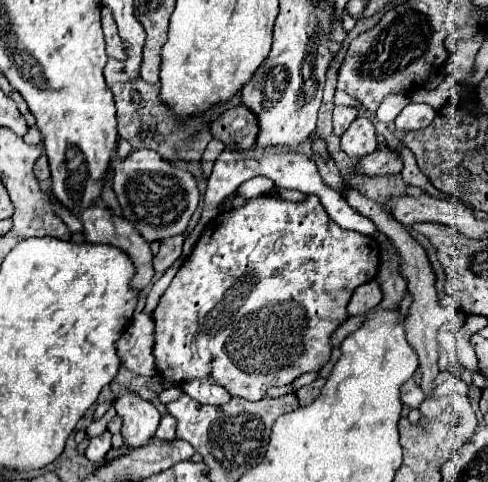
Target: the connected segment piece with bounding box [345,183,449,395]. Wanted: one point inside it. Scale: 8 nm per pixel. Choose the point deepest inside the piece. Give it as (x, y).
(424, 316)

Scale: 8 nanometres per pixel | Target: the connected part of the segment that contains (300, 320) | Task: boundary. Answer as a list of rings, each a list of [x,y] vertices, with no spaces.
[[[261,195],[261,197],[249,199],[247,205],[241,209],[231,209],[231,211],[217,215],[205,227],[193,253],[185,259],[185,263],[181,265],[181,269],[173,277],[169,289],[161,297],[157,309],[153,311],[153,319],[155,319],[155,351],[153,351],[153,355],[155,355],[155,363],[157,363],[157,375],[171,379],[173,383],[187,383],[193,379],[211,377],[217,385],[225,387],[231,395],[237,395],[237,397],[243,397],[249,401],[257,401],[257,399],[265,397],[269,387],[289,385],[303,373],[319,371],[331,359],[333,331],[349,317],[347,303],[349,303],[353,291],[359,285],[375,279],[375,275],[379,271],[379,255],[381,255],[381,249],[379,249],[379,243],[375,241],[375,237],[371,239],[367,235],[341,229],[335,221],[329,219],[329,215],[325,213],[317,195],[309,195],[299,203]]]

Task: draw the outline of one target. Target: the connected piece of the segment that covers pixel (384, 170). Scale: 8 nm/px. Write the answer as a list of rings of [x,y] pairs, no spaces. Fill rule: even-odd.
[[[377,149],[375,153],[363,157],[357,165],[359,173],[365,175],[395,175],[403,169],[401,157],[391,149]]]

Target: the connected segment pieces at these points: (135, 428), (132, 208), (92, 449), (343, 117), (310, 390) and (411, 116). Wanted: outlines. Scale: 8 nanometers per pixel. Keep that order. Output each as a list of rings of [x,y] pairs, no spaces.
[[[123,393],[115,399],[115,411],[123,419],[123,439],[131,447],[141,447],[153,439],[159,425],[159,411],[137,393]]]
[[[151,149],[133,151],[127,159],[117,163],[113,171],[113,191],[123,209],[123,217],[135,225],[147,243],[165,241],[175,235],[183,235],[199,205],[197,181],[189,171],[171,167]]]
[[[105,431],[99,437],[93,437],[89,441],[89,447],[85,449],[85,457],[95,463],[95,461],[101,461],[109,449],[111,449],[111,433]]]
[[[337,105],[333,109],[333,133],[337,137],[343,135],[343,131],[357,119],[359,111],[353,109],[353,107],[343,107],[343,105]]]
[[[329,367],[321,371],[321,377],[319,377],[315,383],[301,387],[301,389],[297,391],[299,403],[301,403],[301,405],[309,405],[309,403],[313,403],[313,399],[317,399],[317,395],[319,395],[319,391],[321,391],[321,387],[323,387],[323,383],[325,383],[327,377],[329,377]]]
[[[409,103],[399,117],[395,119],[395,127],[401,131],[415,131],[427,127],[435,117],[435,109],[425,103]]]

